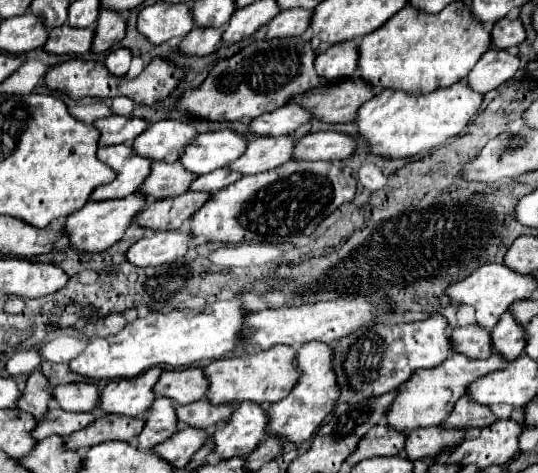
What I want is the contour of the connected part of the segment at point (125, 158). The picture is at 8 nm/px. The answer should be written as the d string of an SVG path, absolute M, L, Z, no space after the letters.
M111 145L111 147L99 147L97 157L111 165L111 169L117 171L115 181L111 181L109 185L101 185L93 191L91 199L93 201L105 201L105 199L121 199L127 197L131 193L135 193L145 177L149 177L149 169L151 163L147 157L141 157L133 151L131 145Z

